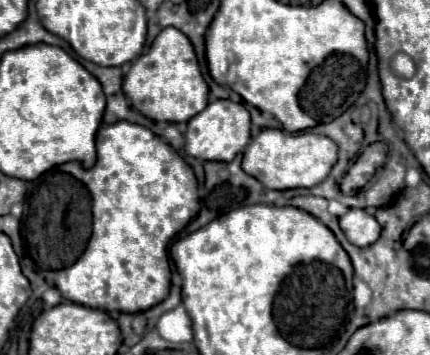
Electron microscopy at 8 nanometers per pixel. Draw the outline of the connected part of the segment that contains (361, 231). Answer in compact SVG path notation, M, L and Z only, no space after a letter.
M350 208L344 216L340 216L340 228L354 246L370 246L380 236L380 224L376 218L370 212L358 208Z

